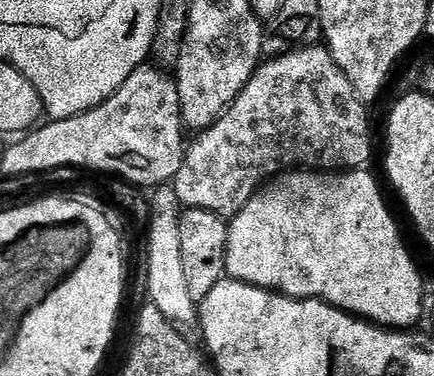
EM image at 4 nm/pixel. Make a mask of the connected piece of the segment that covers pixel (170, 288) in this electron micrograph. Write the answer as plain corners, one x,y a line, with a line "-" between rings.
162,185
152,192
149,208
149,299
152,306
178,325
196,324
199,319
198,300
187,293
187,280
183,274
183,256
179,250
179,221
183,208
172,186

